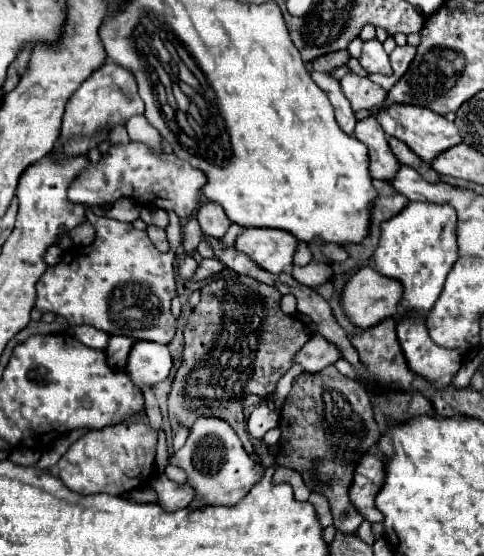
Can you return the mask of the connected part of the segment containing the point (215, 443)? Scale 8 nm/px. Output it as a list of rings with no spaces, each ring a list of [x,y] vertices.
[[[197,418],[185,446],[177,450],[169,462],[187,472],[187,484],[195,488],[197,498],[207,504],[223,506],[237,504],[265,474],[265,470],[245,452],[235,430],[221,418]]]

